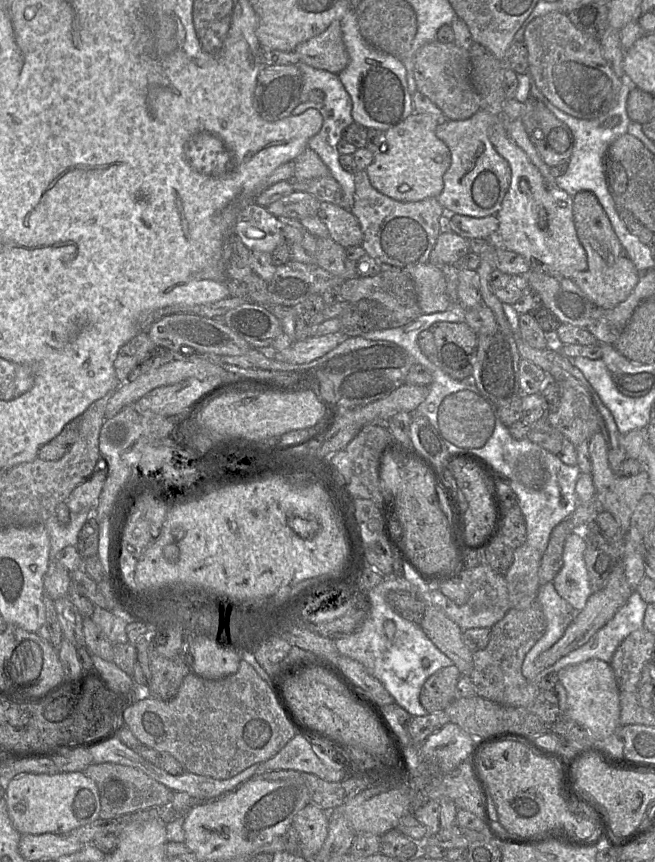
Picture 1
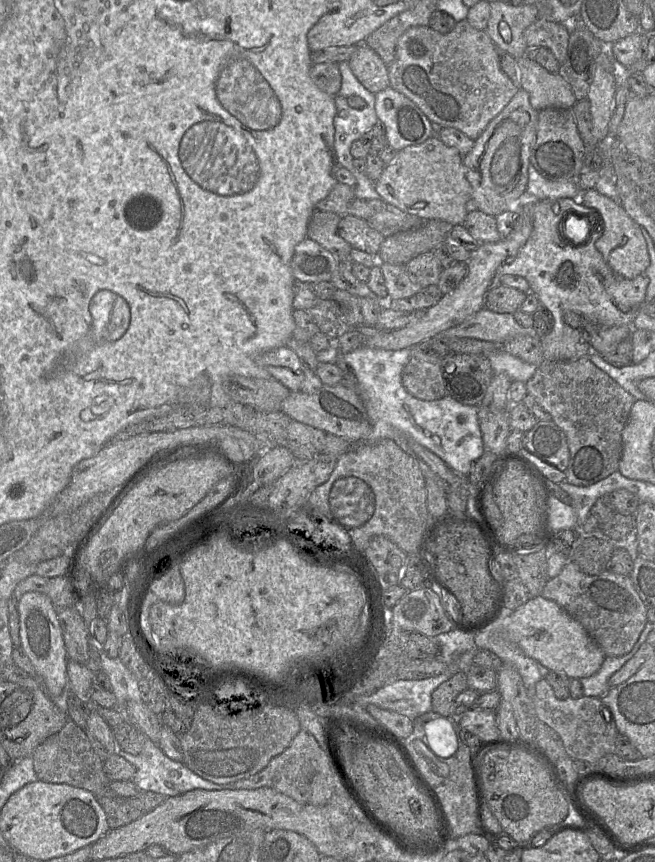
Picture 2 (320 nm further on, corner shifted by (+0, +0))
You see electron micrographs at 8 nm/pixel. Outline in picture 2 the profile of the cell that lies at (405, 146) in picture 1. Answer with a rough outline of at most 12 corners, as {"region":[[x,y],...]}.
{"region":[[433,135],[398,151],[375,182],[386,203],[463,225],[463,156]]}

